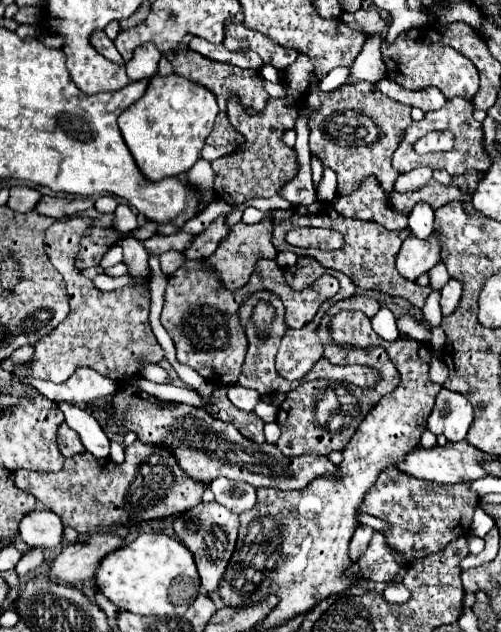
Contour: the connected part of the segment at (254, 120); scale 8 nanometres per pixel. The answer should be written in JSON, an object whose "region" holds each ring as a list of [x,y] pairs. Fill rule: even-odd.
{"region":[[[300,53],[298,59],[284,71],[284,87],[288,91],[286,99],[268,99],[264,113],[258,115],[246,115],[244,107],[238,103],[236,97],[228,101],[228,119],[244,135],[244,143],[234,153],[210,163],[214,169],[214,193],[218,199],[226,201],[228,205],[242,205],[252,197],[272,197],[296,177],[298,173],[296,151],[284,145],[282,135],[284,131],[294,129],[298,105],[310,81],[312,61]]]}

